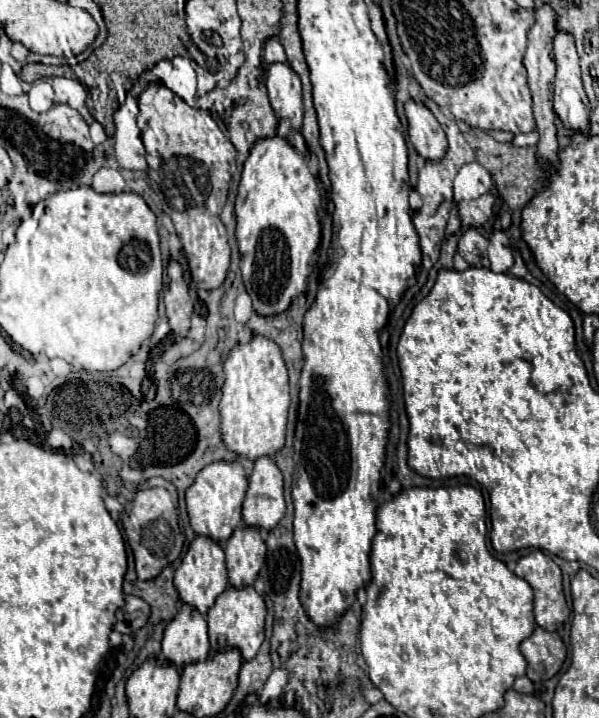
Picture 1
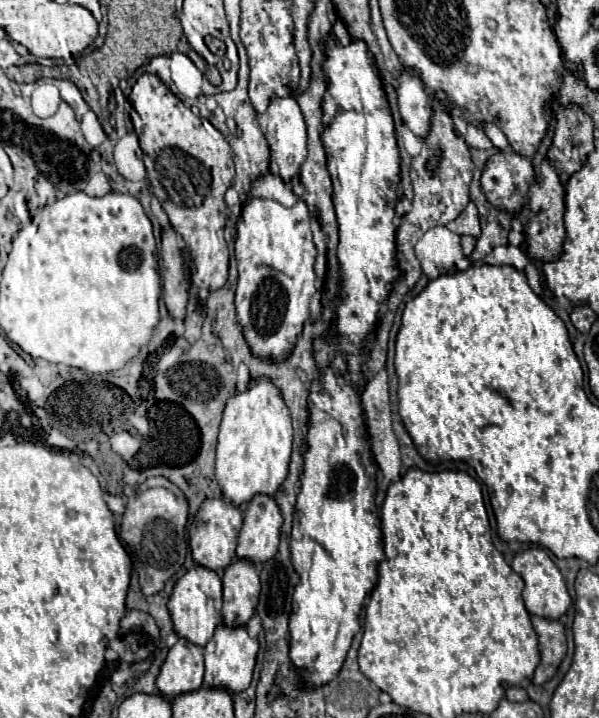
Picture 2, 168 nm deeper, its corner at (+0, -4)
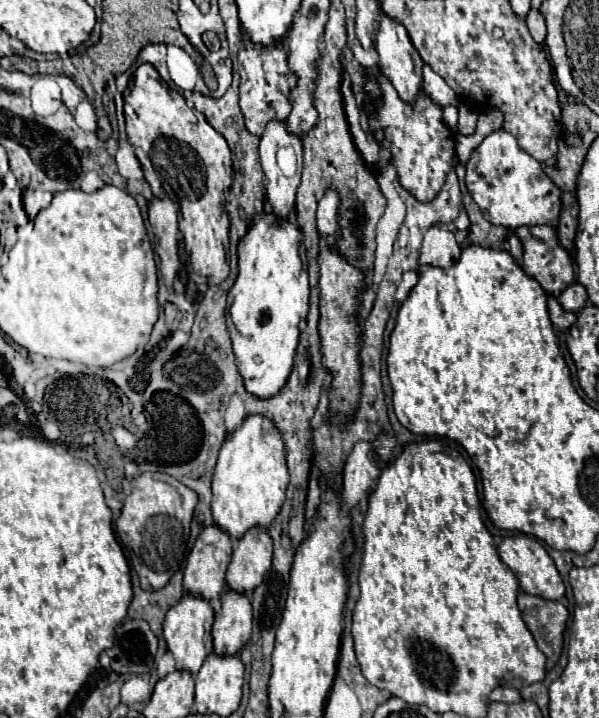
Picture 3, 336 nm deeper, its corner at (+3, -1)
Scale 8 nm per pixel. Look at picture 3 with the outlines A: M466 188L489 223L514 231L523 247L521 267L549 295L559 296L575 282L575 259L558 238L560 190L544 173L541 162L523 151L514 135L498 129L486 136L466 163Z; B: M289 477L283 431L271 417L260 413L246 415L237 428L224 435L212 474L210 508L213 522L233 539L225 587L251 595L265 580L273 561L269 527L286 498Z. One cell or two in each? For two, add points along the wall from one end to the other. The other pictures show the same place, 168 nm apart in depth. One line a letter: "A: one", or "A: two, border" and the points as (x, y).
A: two, border (556, 226), (542, 223), (525, 224), (513, 230)
B: two, border (268, 529), (264, 526), (252, 526), (233, 542)

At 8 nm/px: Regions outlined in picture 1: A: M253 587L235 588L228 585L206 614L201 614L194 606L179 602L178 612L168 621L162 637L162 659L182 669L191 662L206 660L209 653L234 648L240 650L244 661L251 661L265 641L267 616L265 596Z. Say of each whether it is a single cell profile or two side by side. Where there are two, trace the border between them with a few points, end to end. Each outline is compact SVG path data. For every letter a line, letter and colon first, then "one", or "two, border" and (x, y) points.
A: two, border (206, 614), (207, 633), (210, 652)

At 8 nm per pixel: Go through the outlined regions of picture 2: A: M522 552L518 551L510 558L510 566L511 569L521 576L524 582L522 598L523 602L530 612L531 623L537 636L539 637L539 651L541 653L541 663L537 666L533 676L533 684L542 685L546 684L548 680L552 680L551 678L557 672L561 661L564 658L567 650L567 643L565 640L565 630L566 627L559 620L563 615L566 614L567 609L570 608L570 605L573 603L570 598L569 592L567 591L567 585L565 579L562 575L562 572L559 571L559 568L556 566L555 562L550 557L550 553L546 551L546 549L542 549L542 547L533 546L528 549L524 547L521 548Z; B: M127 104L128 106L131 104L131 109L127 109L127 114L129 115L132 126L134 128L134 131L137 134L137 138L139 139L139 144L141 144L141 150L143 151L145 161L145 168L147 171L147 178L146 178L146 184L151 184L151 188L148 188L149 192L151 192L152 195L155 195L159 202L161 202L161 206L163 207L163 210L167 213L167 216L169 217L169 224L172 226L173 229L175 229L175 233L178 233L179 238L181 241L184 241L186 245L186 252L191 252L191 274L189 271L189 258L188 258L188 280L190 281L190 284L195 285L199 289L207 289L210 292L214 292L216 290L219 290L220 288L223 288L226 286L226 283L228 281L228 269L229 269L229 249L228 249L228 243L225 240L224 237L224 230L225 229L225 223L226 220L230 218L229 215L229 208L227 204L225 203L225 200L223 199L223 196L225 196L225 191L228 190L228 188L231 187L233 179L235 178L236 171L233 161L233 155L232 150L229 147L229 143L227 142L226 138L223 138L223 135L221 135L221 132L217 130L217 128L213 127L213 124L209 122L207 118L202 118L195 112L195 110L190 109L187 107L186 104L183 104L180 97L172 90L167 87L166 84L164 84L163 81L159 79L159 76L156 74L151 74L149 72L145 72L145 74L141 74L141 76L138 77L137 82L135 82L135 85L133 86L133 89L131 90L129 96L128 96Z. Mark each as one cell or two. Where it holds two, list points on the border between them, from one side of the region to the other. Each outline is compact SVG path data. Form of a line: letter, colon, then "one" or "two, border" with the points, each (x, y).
A: two, border (530, 615), (536, 614), (542, 617), (558, 619)
B: one

